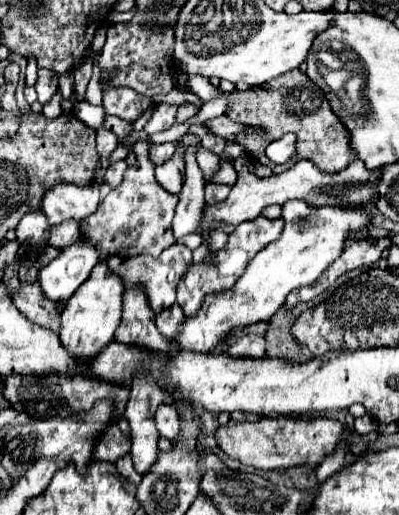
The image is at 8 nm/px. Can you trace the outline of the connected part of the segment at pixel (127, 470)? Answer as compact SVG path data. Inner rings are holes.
M131 455L121 457L115 465L117 465L117 471L119 471L121 475L129 477L133 483L139 483L139 481L141 481L141 475L135 471L135 467L133 467L133 463L131 463Z

